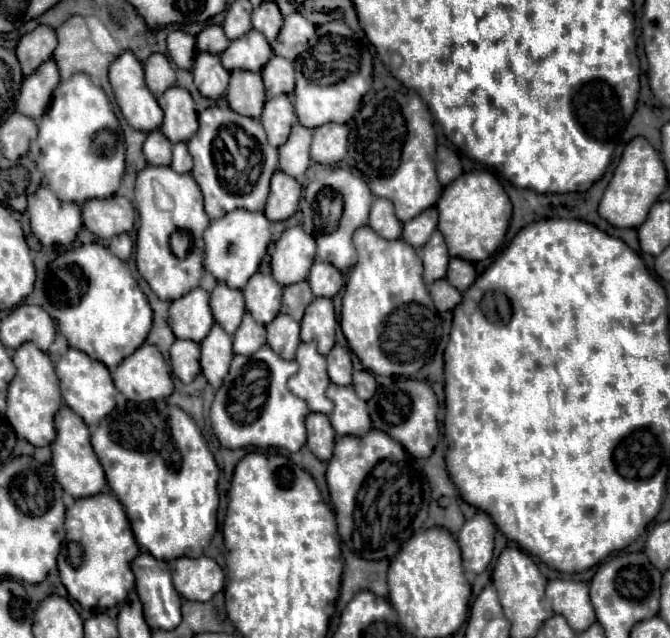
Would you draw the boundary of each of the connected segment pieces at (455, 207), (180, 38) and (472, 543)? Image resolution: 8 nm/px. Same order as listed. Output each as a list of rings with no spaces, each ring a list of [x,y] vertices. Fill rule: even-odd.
[[[470,171],[460,175],[444,189],[436,209],[440,213],[438,231],[446,239],[448,253],[470,263],[484,261],[496,253],[498,245],[506,237],[512,215],[512,203],[490,171]]]
[[[172,31],[168,35],[168,53],[180,69],[192,69],[196,57],[196,39],[184,31]]]
[[[476,513],[464,523],[458,533],[458,545],[464,559],[464,569],[470,573],[482,573],[492,561],[496,527],[486,513]]]

